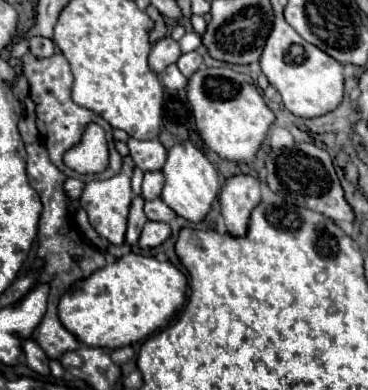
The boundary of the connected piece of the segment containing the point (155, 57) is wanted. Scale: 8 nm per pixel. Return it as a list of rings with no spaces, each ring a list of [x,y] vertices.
[[[163,37],[159,39],[153,47],[151,47],[151,53],[149,53],[149,67],[155,75],[161,75],[161,71],[175,63],[181,56],[181,49],[177,41],[173,41],[171,37]]]

